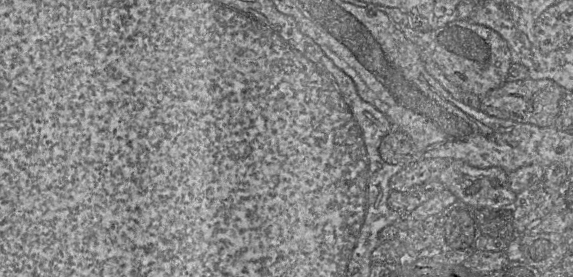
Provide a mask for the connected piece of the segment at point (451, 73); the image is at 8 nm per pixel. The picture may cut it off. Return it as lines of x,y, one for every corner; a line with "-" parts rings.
467,20
453,21
434,31
434,61
447,79
457,85
463,93
485,97
507,81
512,64
511,54
507,42
498,33

